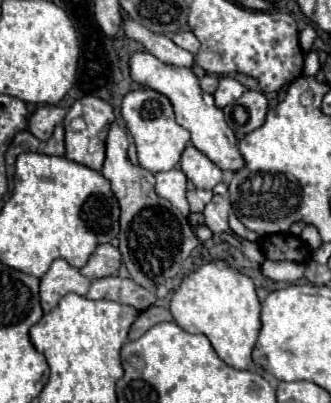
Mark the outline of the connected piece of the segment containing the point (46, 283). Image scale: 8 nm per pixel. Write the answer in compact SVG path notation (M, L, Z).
M54 260L46 276L40 280L40 302L44 312L50 312L58 306L58 300L70 292L78 296L86 296L90 288L90 280L80 274L80 270L72 268L64 260Z

